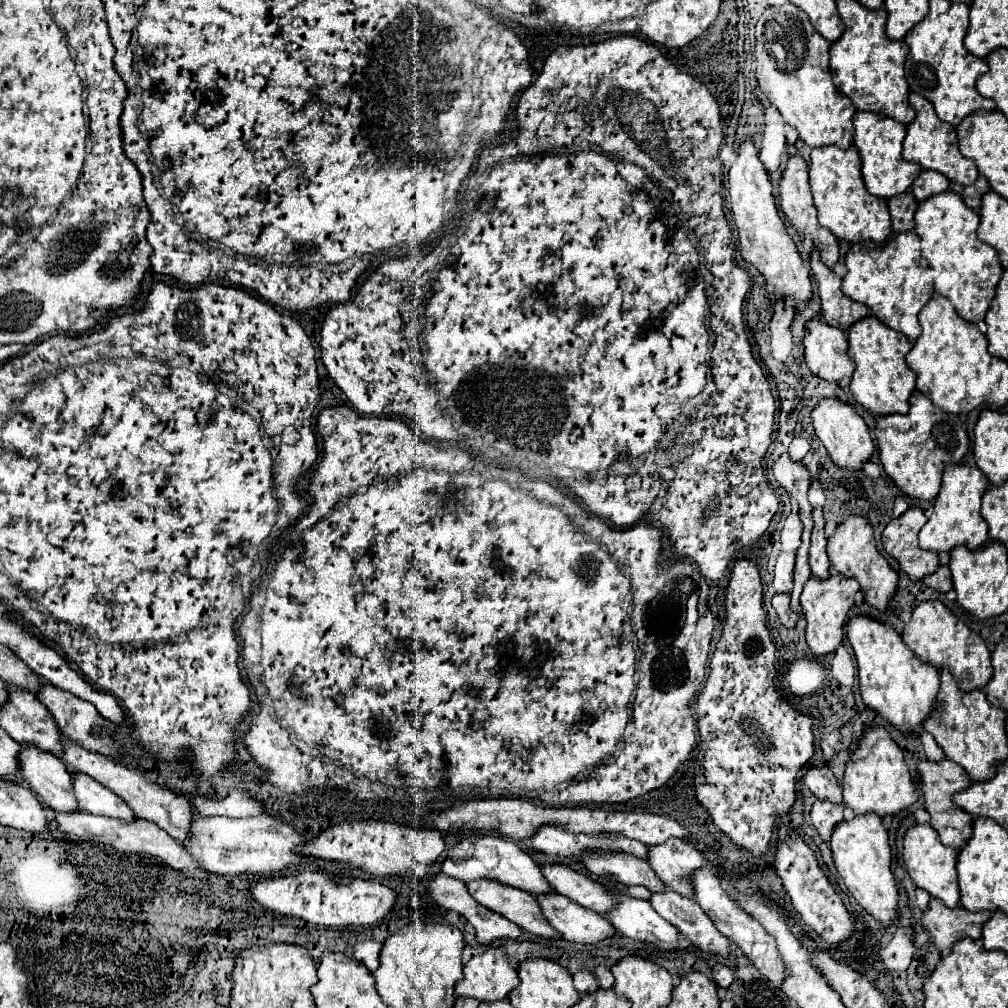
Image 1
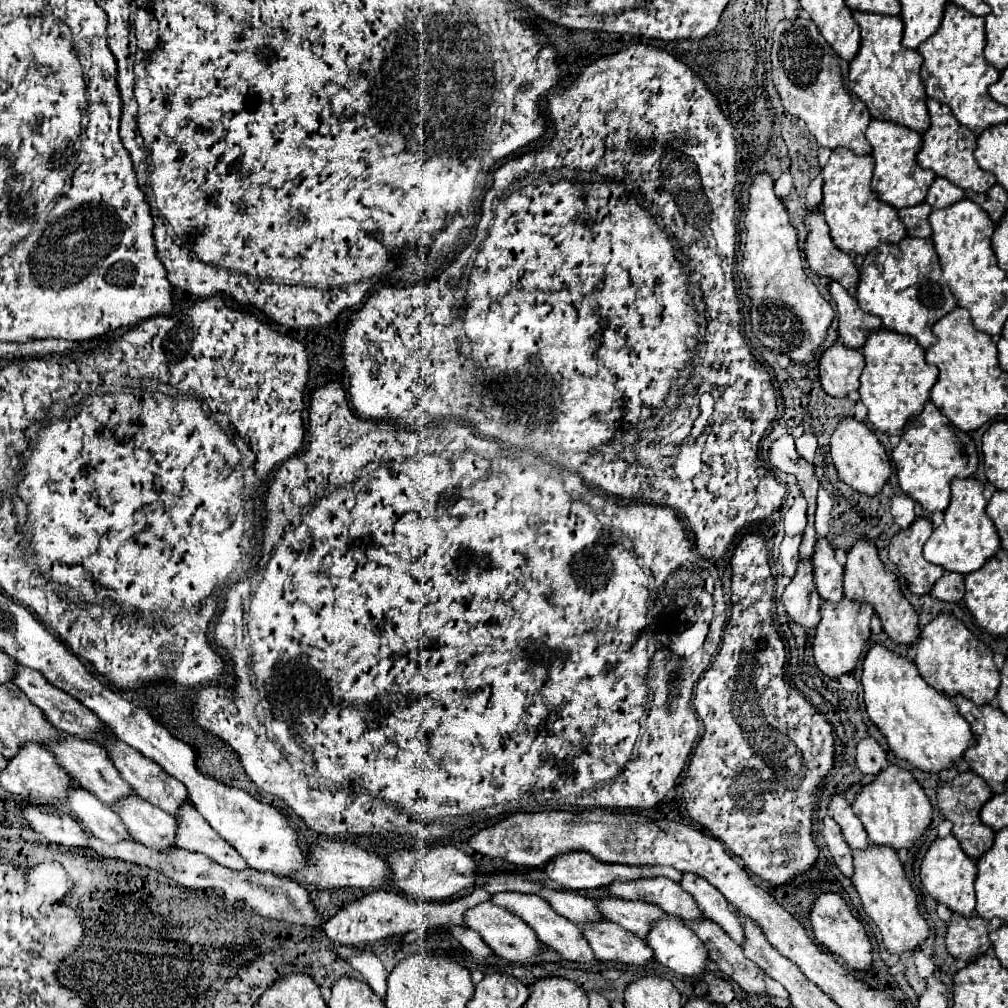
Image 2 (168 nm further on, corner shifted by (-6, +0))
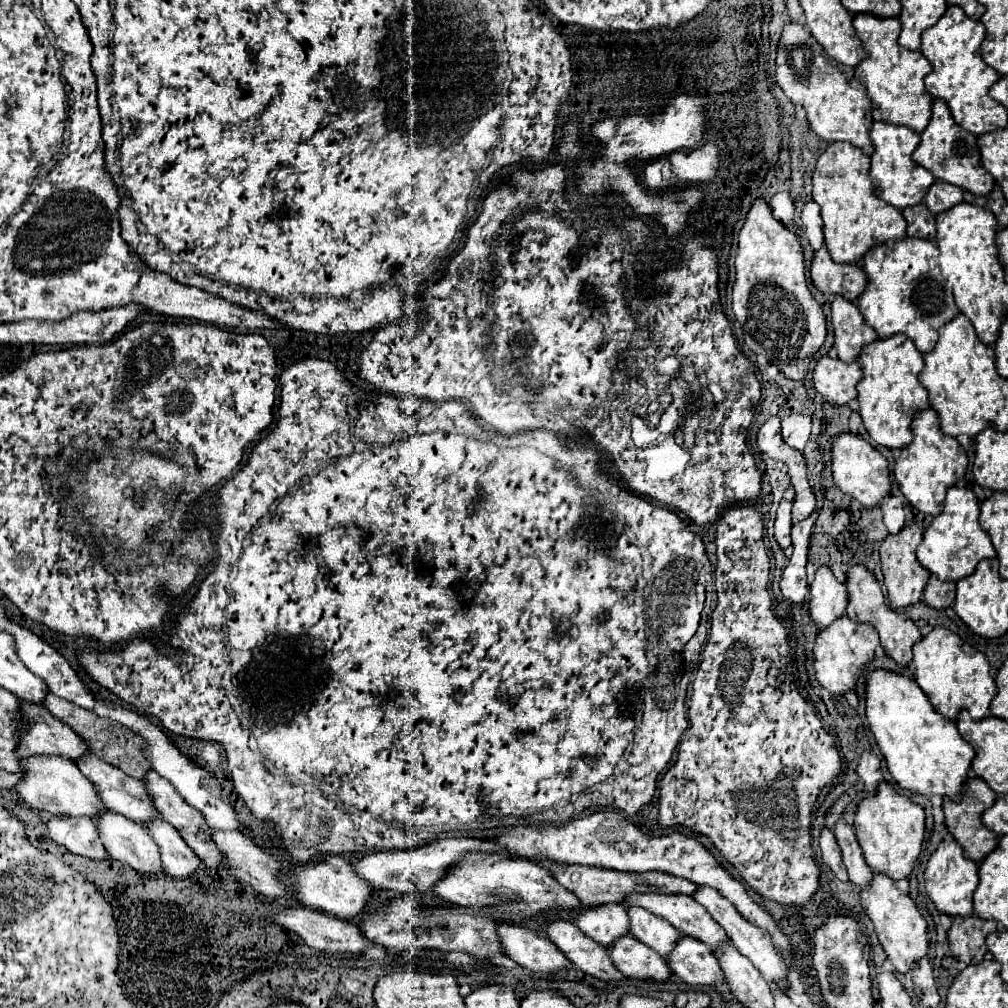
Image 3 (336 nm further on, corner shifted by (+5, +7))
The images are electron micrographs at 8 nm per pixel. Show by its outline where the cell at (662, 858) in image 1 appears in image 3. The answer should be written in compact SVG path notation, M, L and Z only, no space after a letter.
M697 885L697 891L695 891L691 897L693 897L697 903L701 903L701 905L709 911L709 915L725 929L727 937L733 941L733 945L739 949L739 953L745 955L745 957L763 973L763 977L765 977L769 983L779 983L779 981L787 979L787 971L789 971L789 969L787 969L785 961L781 959L781 955L777 953L777 949L773 947L769 935L767 935L763 929L757 929L753 923L745 921L745 919L737 913L737 909L733 909L733 905L731 905L725 897L721 897L721 895L717 893L717 889L711 889L711 887L707 887L707 885Z

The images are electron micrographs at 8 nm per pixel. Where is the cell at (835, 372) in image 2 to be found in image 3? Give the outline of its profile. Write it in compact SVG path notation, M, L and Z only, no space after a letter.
M821 357L813 369L813 385L815 389L831 403L831 405L847 405L857 397L855 385L861 379L861 367L857 361L841 361L837 357Z

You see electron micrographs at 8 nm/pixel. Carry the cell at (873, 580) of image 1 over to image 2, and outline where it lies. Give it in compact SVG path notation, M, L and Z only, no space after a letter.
M858 540L852 546L852 550L848 552L848 562L846 562L846 570L844 570L844 594L846 594L846 598L850 598L854 602L872 604L872 608L880 616L884 632L896 644L906 644L906 646L916 644L918 634L920 634L916 610L910 606L910 602L900 592L898 578L892 572L886 572L884 564L878 558L876 546L868 540Z

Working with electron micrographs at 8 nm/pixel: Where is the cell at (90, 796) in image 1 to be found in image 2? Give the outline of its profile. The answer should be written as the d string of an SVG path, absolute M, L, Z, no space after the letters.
M126 796L118 804L114 804L112 810L122 818L136 842L146 844L148 848L158 852L176 846L176 820L160 808L142 800L140 796Z

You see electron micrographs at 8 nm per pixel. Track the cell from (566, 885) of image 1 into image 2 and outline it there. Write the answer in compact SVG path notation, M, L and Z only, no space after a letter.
M606 898L596 902L600 912L606 916L606 920L620 924L622 928L630 930L638 938L646 940L648 932L652 930L652 924L658 920L666 920L664 912L656 904L648 902L630 902L630 900L618 900L618 898Z

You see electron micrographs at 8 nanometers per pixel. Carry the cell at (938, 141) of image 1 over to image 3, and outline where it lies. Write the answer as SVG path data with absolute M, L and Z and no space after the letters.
M935 99L931 105L931 119L929 119L929 125L925 127L925 131L921 133L921 143L913 153L913 161L917 165L925 167L927 171L931 171L935 179L953 183L975 195L987 195L995 185L993 175L979 165L979 149L975 143L975 135L963 131L953 121L949 107L941 99Z

